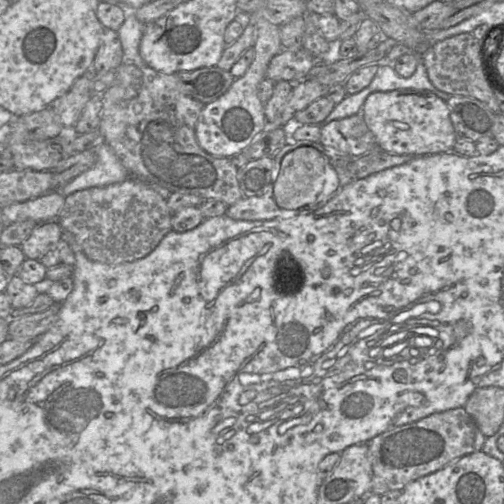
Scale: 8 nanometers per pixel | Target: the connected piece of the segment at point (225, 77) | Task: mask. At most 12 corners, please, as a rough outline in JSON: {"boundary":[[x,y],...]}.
{"boundary":[[218,66],[176,74],[183,92],[205,105],[235,80]]}

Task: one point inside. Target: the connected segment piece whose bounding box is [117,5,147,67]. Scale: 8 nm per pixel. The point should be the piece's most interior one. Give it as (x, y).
(130, 33)

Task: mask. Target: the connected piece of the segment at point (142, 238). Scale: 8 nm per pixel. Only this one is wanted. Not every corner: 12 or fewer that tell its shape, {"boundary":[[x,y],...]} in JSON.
{"boundary":[[145,182],[66,196],[57,220],[88,259],[118,265],[172,231]]}

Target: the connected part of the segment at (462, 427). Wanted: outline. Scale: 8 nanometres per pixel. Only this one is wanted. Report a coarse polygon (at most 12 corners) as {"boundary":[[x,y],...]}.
{"boundary":[[464,408],[366,443],[371,493],[402,491],[485,439]]}

